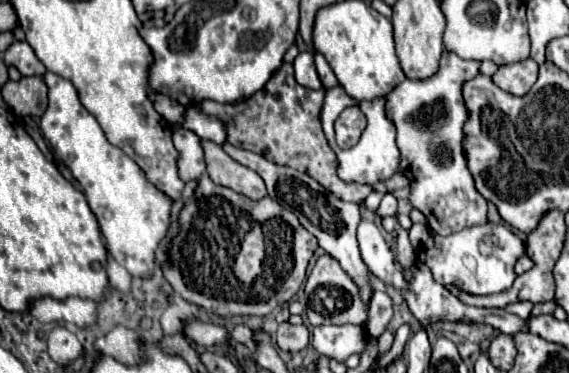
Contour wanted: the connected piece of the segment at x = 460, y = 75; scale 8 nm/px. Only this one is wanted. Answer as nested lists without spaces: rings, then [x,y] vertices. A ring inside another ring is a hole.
[[[444,52],[440,70],[432,78],[404,80],[386,94],[386,116],[396,126],[400,172],[410,178],[410,202],[426,214],[430,228],[440,236],[450,236],[464,228],[486,224],[488,202],[476,190],[462,150],[464,124],[468,122],[462,86],[476,78],[478,70],[478,60],[464,60],[454,52]]]

